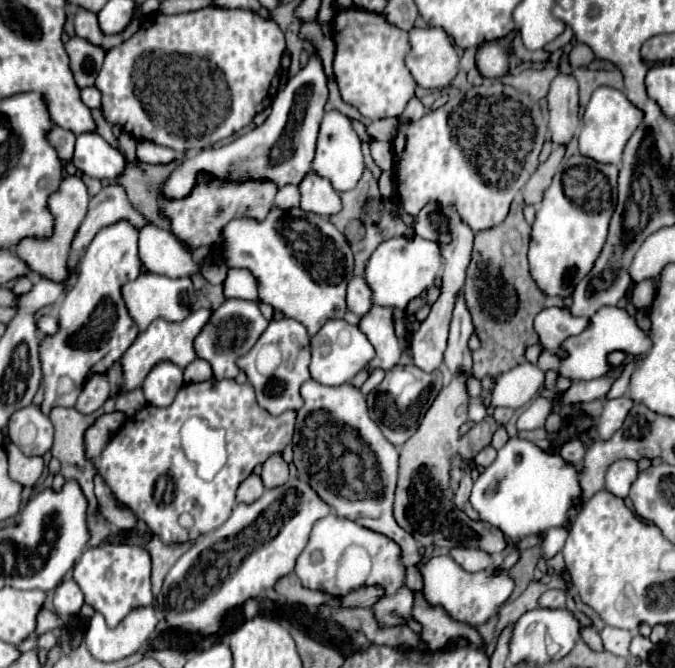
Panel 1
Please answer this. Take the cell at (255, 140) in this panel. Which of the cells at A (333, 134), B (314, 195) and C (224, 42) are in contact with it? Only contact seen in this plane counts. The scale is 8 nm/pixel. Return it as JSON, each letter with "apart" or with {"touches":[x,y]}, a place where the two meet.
{"A":{"touches":[316,139]},"B":{"touches":[303,177]},"C":{"touches":[200,149]}}

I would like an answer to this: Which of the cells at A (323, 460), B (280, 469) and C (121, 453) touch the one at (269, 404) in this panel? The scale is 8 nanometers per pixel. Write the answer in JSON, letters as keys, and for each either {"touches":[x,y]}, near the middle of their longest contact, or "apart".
{"A":{"touches":[301,395]},"B":"apart","C":{"touches":[265,408]}}

